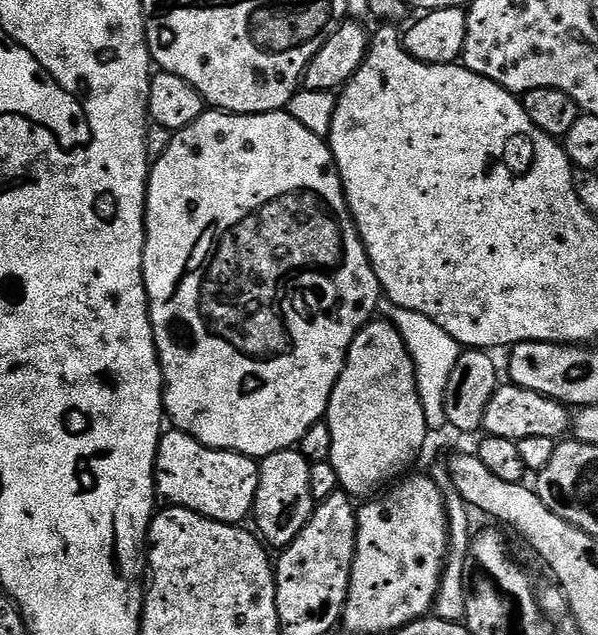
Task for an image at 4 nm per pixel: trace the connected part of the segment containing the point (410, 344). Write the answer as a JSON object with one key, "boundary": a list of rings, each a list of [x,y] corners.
{"boundary":[[[386,297],[377,302],[377,310],[384,320],[390,321],[396,327],[404,339],[404,345],[415,367],[417,393],[420,395],[420,402],[423,403],[424,418],[427,419],[430,432],[437,433],[448,426],[445,411],[447,380],[450,379],[451,370],[463,352],[462,348],[437,323],[431,322],[431,319],[419,315],[418,312],[407,311],[406,308],[391,303]]]}

